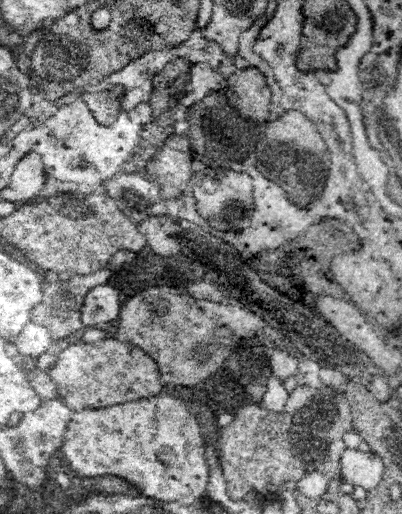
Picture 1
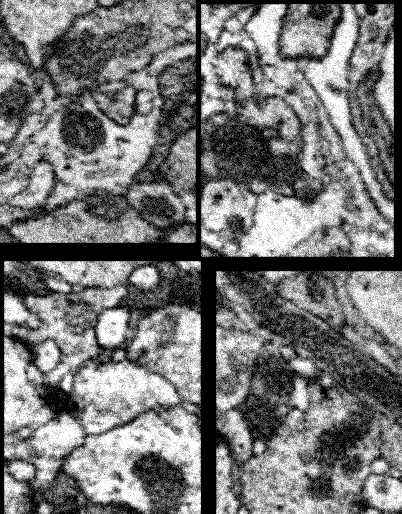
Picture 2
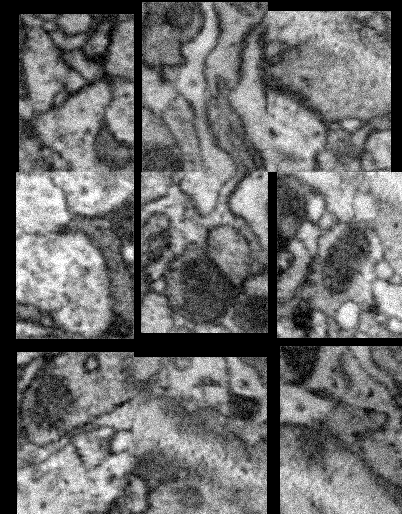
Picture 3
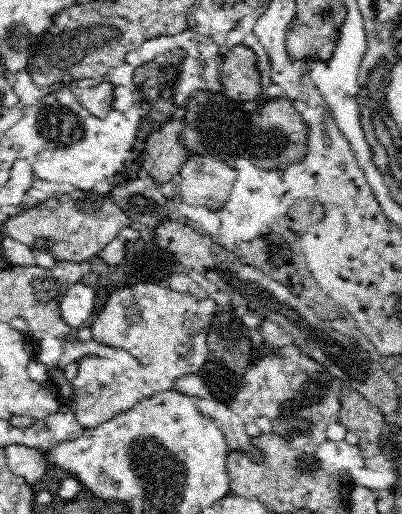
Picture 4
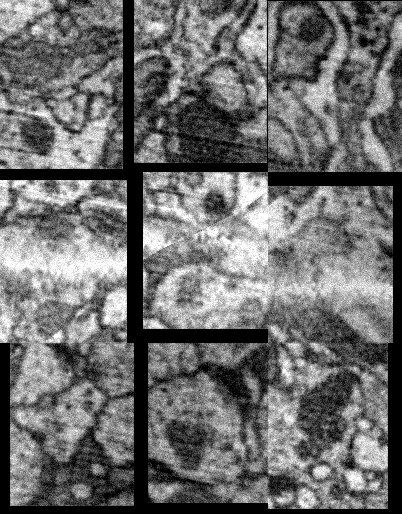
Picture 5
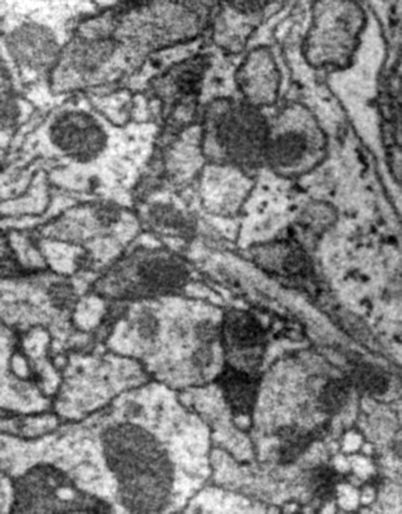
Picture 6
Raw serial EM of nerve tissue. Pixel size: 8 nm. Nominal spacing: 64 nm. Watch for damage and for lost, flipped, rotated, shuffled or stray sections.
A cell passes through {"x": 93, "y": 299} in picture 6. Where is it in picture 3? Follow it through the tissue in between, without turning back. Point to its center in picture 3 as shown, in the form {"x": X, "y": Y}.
{"x": 384, "y": 151}

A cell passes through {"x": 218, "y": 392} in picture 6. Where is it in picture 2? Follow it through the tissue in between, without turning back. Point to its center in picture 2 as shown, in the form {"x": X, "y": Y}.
{"x": 239, "y": 433}

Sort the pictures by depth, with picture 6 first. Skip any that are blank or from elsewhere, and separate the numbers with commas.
6, 4, 2, 5, 1, 3

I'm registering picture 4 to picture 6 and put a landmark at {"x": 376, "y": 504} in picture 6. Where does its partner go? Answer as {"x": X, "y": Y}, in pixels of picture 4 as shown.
{"x": 392, "y": 511}

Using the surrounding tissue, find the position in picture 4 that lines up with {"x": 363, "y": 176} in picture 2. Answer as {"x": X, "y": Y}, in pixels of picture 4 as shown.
{"x": 368, "y": 180}

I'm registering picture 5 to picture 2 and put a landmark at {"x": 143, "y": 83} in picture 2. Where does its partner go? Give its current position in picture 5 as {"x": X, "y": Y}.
{"x": 99, "y": 89}

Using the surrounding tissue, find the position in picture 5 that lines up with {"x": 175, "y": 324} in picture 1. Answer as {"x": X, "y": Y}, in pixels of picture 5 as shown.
{"x": 209, "y": 301}

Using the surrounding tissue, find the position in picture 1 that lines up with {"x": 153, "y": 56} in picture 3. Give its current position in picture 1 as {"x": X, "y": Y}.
{"x": 304, "y": 62}

